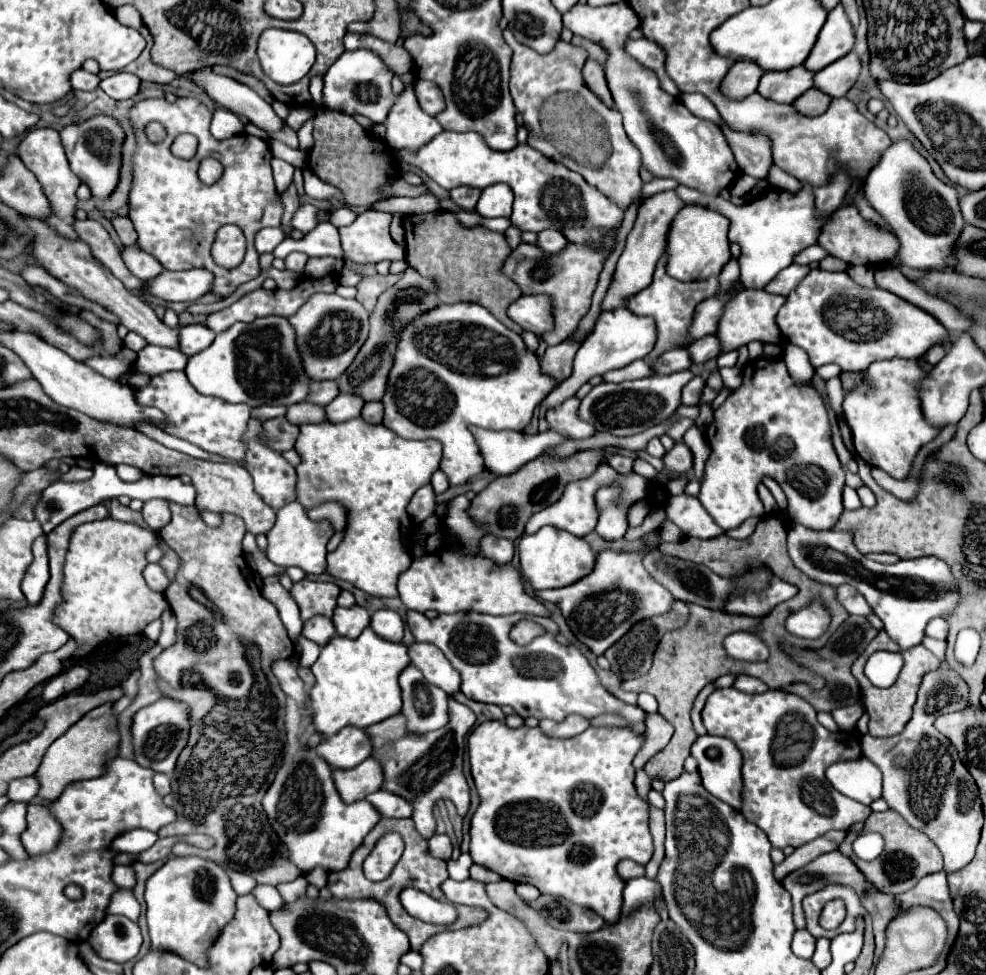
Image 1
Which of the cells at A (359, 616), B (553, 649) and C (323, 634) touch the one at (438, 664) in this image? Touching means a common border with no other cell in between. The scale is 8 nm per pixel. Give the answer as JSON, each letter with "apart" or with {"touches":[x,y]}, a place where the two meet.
{"A":"apart","B":{"touches":[447,659]},"C":"apart"}

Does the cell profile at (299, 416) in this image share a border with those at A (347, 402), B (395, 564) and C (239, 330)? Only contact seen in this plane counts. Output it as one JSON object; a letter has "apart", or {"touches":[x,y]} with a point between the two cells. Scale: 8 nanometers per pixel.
{"A":{"touches":[325,413]},"B":{"touches":[312,423]},"C":{"touches":[297,402]}}

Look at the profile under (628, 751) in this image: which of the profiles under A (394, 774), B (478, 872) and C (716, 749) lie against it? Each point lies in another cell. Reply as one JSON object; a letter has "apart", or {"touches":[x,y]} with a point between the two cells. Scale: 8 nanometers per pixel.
{"A":{"touches":[467,736]},"B":{"touches":[488,869]},"C":"apart"}

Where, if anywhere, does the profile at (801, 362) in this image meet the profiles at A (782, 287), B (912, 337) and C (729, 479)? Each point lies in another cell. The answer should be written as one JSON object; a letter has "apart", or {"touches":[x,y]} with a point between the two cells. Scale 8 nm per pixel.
{"A":"apart","B":{"touches":[803,351]},"C":{"touches":[792,375]}}

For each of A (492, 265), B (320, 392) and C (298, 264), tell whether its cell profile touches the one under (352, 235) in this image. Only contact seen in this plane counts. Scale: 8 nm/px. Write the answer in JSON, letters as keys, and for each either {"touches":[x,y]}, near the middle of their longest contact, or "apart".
{"A":{"touches":[405,252]},"B":"apart","C":"apart"}

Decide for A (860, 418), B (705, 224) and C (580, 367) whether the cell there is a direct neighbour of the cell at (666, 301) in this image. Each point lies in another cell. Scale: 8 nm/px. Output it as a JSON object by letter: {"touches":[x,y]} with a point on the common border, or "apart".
{"A":"apart","B":{"touches":[680,279]},"C":{"touches":[654,324]}}

